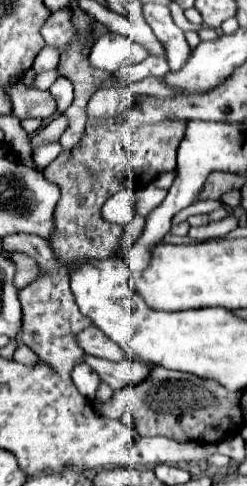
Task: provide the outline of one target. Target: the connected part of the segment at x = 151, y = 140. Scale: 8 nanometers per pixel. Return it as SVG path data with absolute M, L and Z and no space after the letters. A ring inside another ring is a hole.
M129 86L99 88L87 102L85 136L79 142L79 148L63 150L43 170L45 178L57 184L61 190L61 198L53 214L55 228L49 244L57 260L63 262L67 270L73 270L75 264L87 260L117 256L117 248L125 230L119 224L105 224L105 220L101 218L101 204L105 202L105 198L115 194L119 188L131 188L137 192L139 188L151 184L159 172L175 170L175 154L179 142L185 136L187 120L171 120L137 128L129 122L119 122L119 114L125 112L125 108L129 108L131 104L137 104L139 100L143 100L143 94L135 94ZM98 117L105 117L105 124L92 126ZM93 192L97 192L99 196L95 204L91 202Z

